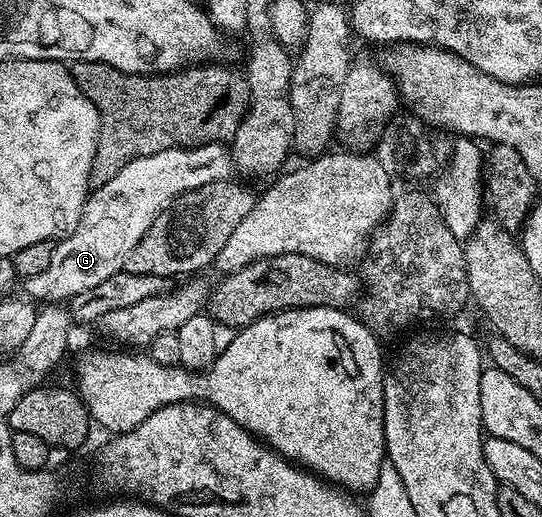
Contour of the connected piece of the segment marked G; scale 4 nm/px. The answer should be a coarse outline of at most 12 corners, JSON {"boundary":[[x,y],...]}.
{"boundary":[[223,143],[172,147],[90,190],[43,273],[61,305],[126,270],[183,193],[233,179]]}

